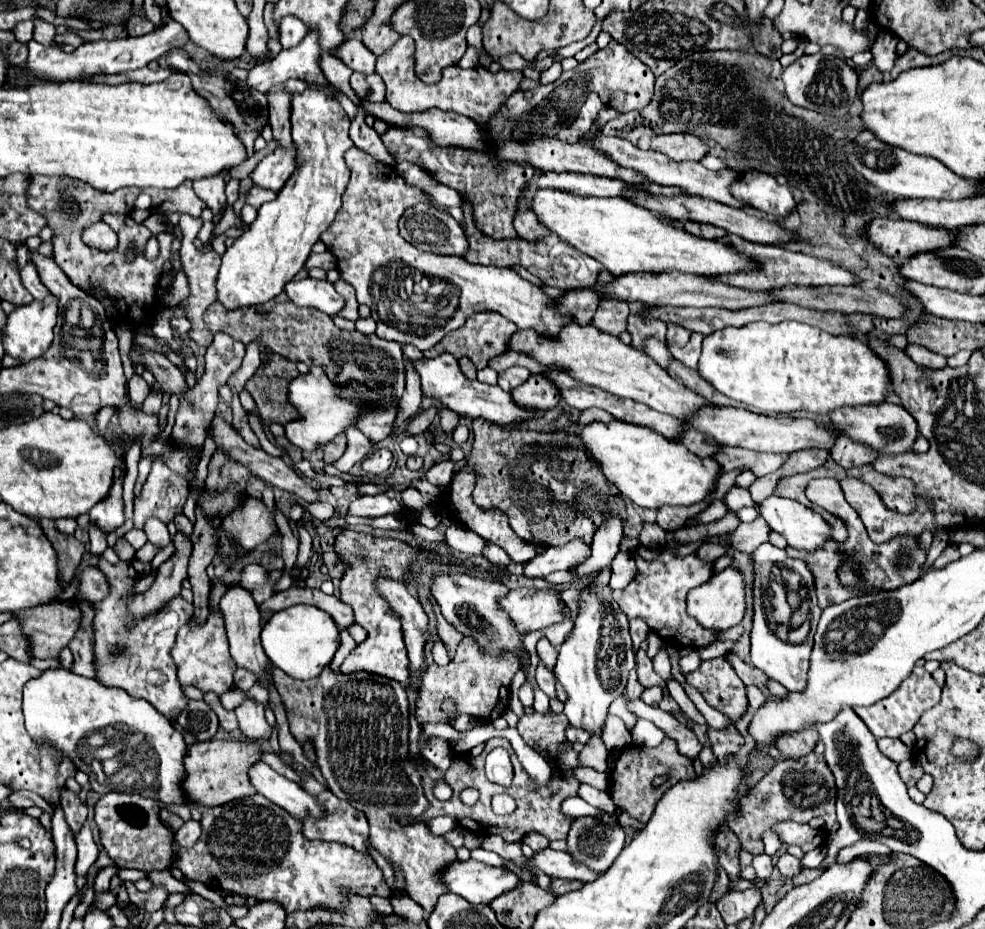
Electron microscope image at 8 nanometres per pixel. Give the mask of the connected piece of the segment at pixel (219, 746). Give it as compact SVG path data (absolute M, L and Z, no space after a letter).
M209 740L195 742L185 758L185 792L193 800L195 806L221 806L235 798L255 794L255 788L249 780L249 768L261 760L263 750L259 750L259 742L227 742L227 740Z

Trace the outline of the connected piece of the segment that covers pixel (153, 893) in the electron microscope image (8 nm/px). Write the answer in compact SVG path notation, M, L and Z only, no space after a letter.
M127 882L127 894L129 894L129 900L131 904L135 904L137 908L143 908L147 912L157 912L163 908L169 892L165 892L165 888L157 888L153 886L151 890L147 892L139 892L133 882Z

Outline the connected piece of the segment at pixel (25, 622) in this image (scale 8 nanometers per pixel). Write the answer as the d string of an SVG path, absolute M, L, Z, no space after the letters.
M73 600L53 602L53 604L43 604L37 608L19 610L19 612L15 612L15 618L21 620L21 628L33 644L31 652L35 658L57 658L59 650L65 648L73 640L75 632L81 626L81 608Z

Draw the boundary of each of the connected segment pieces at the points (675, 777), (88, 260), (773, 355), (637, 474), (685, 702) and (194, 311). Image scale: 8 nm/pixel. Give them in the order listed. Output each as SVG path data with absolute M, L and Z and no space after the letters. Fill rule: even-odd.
M665 738L655 748L647 748L647 746L635 748L635 744L629 744L629 746L625 746L625 750L615 750L611 754L613 754L613 758L607 760L609 762L609 778L611 778L615 792L621 792L621 810L631 814L639 822L647 822L651 818L657 800L665 794L665 786L661 786L661 788L651 786L655 776L669 774L667 784L671 784L671 786L681 782L681 780L693 780L695 778L693 762L677 752L677 744L671 738ZM615 756L619 756L619 758L615 760Z
M33 176L31 184L29 184L29 192L27 192L29 206L33 210L39 210L47 218L47 226L55 232L55 238L53 238L55 262L69 276L69 280L77 286L93 288L95 282L105 286L105 290L109 292L109 296L113 300L113 308L119 312L119 316L135 320L135 322L153 318L153 314L157 310L155 286L159 282L163 262L169 260L169 248L171 248L173 236L165 234L165 232L157 234L159 256L157 256L157 260L147 260L145 252L141 252L141 250L145 250L145 244L151 238L151 232L145 226L135 224L131 220L131 216L123 216L123 214L129 214L133 210L133 202L135 202L137 194L141 192L139 188L121 188L113 194L105 194L101 190L87 186L85 182L73 180L73 200L65 200L65 190L69 190L69 184L71 184L69 178ZM105 212L121 212L121 214L105 214ZM99 220L109 224L115 230L115 234L119 236L119 244L113 252L91 250L89 246L85 246L81 242L81 230L85 230L87 226L91 226ZM129 242L135 242L139 248L139 256L131 264L125 262L125 250L127 250Z
M753 322L743 328L723 328L703 338L703 350L697 372L721 394L753 406L761 412L813 412L827 414L843 406L881 404L885 390L891 386L885 362L861 340L851 336L833 336L801 322L765 324Z
M561 414L555 426L579 434L589 454L601 464L605 478L609 478L623 496L627 496L641 508L657 510L667 504L691 506L695 502L701 502L715 488L721 472L719 462L715 462L713 458L699 458L683 444L671 442L645 426L619 420L613 420L609 424L593 422L589 426L577 426L573 424L573 420L569 420L569 414Z
M672 676L670 680L666 682L667 689L670 696L677 702L680 709L683 710L687 716L689 716L696 724L706 725L707 722L703 715L696 709L695 705L687 695L685 694L681 685Z
M181 214L181 222L179 228L183 230L183 242L181 242L181 250L179 250L179 258L181 258L181 270L185 272L187 280L189 280L189 296L179 304L187 314L185 318L191 322L191 330L187 332L189 338L193 342L197 342L199 346L209 346L213 342L213 332L205 326L203 322L203 314L209 308L209 304L213 304L217 300L217 288L215 288L215 280L217 280L217 272L221 266L221 256L214 250L210 252L202 252L193 246L193 240L201 228L201 220L199 218L191 218L187 214Z

